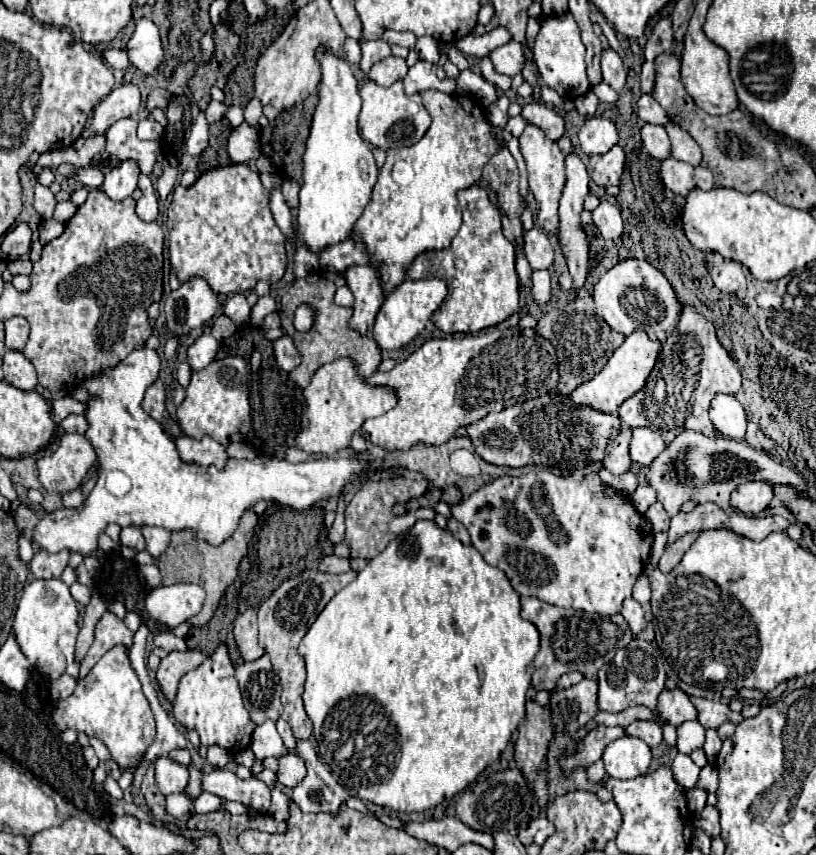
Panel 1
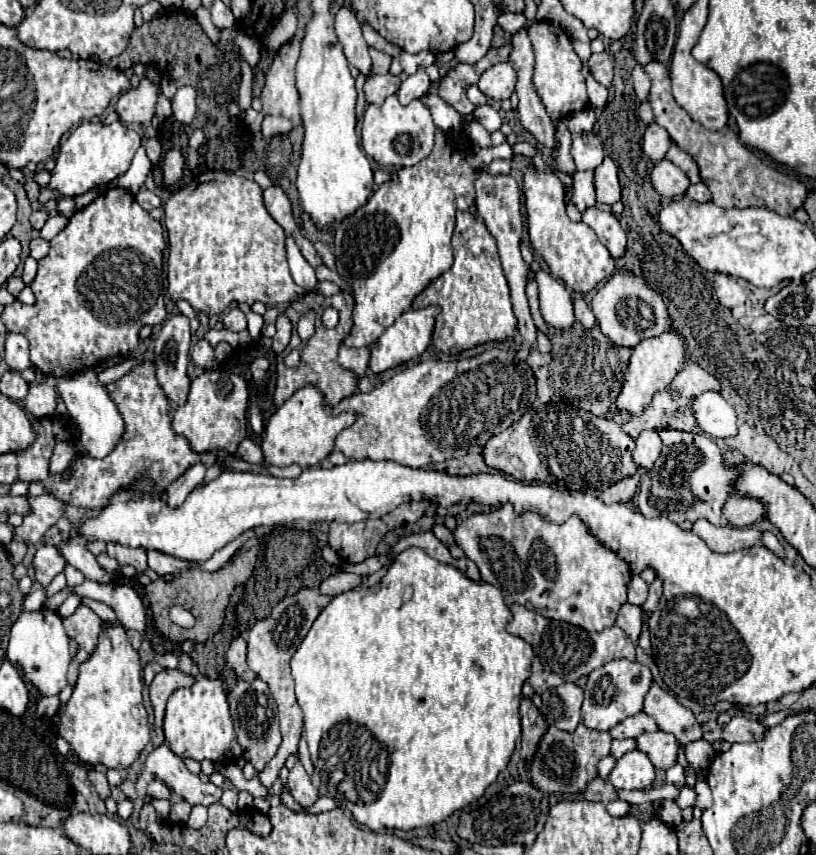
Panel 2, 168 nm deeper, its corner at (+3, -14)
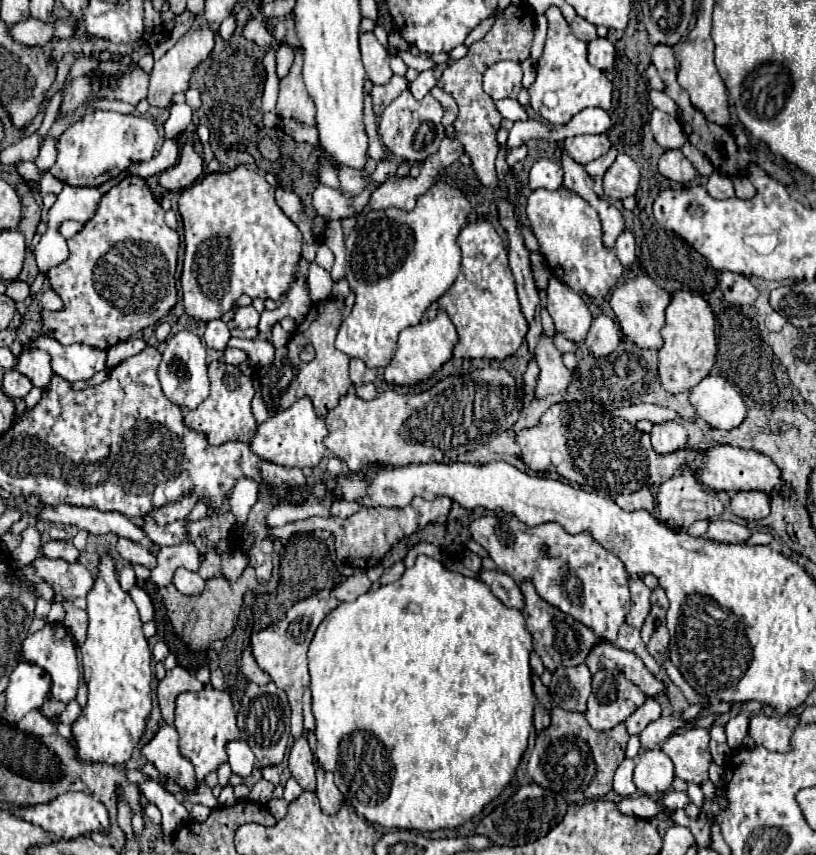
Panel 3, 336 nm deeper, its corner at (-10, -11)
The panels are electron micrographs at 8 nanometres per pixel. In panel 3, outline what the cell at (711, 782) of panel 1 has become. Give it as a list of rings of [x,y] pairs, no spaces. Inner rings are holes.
[[[669,791],[661,797],[657,797],[657,803],[665,809],[673,809],[673,807],[675,809],[685,809],[685,805],[689,803],[689,797],[687,797],[687,793],[681,793],[681,791]]]

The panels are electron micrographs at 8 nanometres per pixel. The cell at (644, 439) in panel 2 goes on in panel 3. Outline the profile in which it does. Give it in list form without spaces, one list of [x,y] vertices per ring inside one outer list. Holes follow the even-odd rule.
[[[663,421],[653,425],[651,443],[657,453],[671,453],[687,445],[687,429],[677,421]]]

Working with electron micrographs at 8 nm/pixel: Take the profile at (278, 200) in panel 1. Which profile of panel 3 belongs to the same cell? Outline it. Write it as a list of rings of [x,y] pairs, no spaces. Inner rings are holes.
[[[317,263],[311,265],[309,269],[309,291],[311,291],[311,299],[315,303],[319,301],[327,301],[331,297],[331,287],[333,287],[333,279],[329,275],[329,271],[321,269]]]

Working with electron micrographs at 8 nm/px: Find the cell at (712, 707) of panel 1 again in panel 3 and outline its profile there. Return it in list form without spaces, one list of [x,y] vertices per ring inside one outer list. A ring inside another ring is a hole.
[[[755,715],[749,723],[749,735],[757,745],[769,751],[787,753],[791,749],[791,735],[797,725],[797,715]]]

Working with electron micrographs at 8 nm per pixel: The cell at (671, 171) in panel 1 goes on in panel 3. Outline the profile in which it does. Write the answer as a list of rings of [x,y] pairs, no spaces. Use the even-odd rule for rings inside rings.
[[[669,149],[659,157],[659,173],[677,183],[691,183],[697,175],[691,161],[679,149]]]

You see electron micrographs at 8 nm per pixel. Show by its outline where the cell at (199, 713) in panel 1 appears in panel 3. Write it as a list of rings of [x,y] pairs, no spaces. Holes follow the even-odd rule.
[[[211,685],[203,687],[197,693],[183,693],[177,699],[175,707],[175,729],[181,737],[179,751],[195,767],[195,779],[203,781],[211,771],[217,771],[221,763],[227,761],[225,743],[239,739],[239,729],[235,723],[233,701],[227,691],[217,691]]]

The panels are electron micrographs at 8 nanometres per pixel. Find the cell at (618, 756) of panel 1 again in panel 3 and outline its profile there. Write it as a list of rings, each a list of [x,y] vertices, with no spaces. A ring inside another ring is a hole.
[[[659,747],[641,753],[633,773],[633,781],[641,793],[651,797],[663,795],[665,791],[671,789],[673,779],[675,779],[673,761]]]

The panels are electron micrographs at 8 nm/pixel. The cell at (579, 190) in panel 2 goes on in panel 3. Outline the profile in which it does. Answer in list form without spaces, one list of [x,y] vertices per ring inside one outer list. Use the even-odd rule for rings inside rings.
[[[611,145],[611,149],[607,151],[607,155],[601,155],[599,159],[587,163],[587,165],[585,165],[585,171],[587,171],[589,175],[603,175],[603,173],[611,167],[611,163],[615,161],[617,153],[619,153],[619,151],[615,149],[615,145]]]

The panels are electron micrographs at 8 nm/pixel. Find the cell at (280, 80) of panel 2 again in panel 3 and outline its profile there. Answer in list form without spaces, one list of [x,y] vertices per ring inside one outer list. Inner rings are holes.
[[[303,49],[295,55],[295,63],[285,79],[281,79],[281,91],[277,101],[277,115],[279,117],[291,117],[297,123],[315,127],[315,103],[307,95],[307,89],[301,79],[301,67],[303,67]]]

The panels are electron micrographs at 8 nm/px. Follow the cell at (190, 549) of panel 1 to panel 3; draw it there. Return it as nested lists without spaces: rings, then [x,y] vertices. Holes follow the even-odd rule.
[[[245,567],[243,577],[235,583],[229,583],[223,577],[213,577],[205,585],[205,593],[201,595],[183,595],[175,589],[175,585],[167,585],[159,589],[159,595],[163,599],[163,605],[167,609],[167,617],[175,629],[175,633],[181,637],[183,643],[191,651],[205,651],[213,641],[225,639],[233,633],[239,609],[243,605],[243,595],[247,591],[263,591],[259,581],[255,579],[255,569]]]

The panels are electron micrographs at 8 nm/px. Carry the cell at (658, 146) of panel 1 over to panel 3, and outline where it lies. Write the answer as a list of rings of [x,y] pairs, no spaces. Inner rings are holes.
[[[655,109],[651,113],[651,121],[649,123],[651,123],[651,131],[653,131],[655,141],[663,149],[679,149],[687,141],[681,123],[675,117],[671,117],[671,115],[663,113],[663,111]]]

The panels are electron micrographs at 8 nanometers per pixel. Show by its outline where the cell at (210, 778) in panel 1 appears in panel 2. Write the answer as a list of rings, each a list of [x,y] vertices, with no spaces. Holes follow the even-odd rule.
[[[166,744],[158,746],[148,756],[146,770],[152,772],[162,782],[166,782],[172,788],[172,792],[180,794],[192,806],[196,804],[210,806],[218,802],[223,793],[222,788],[214,786],[212,782],[204,782],[200,780],[200,776],[188,772],[184,762]]]

